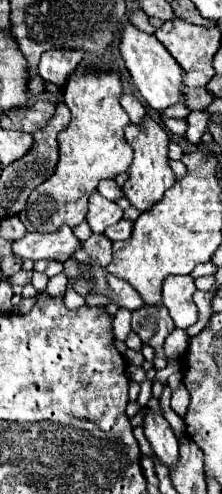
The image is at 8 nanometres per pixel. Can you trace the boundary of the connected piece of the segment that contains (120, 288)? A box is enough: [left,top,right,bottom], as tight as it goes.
[64,234,144,310]

